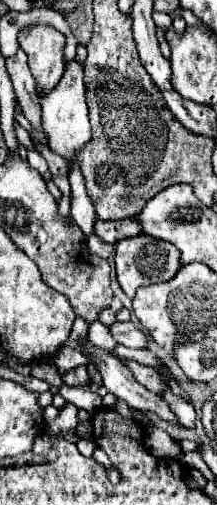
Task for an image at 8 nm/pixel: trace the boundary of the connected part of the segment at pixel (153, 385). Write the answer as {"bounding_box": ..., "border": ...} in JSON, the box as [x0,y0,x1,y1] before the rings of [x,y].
{"bounding_box":[124,360,166,394],"border":[[[124,360],[124,364],[130,368],[130,372],[132,372],[132,376],[136,378],[136,382],[142,384],[142,386],[146,386],[150,392],[162,394],[162,392],[166,390],[166,384],[162,382],[158,370],[150,368],[150,366],[140,366],[140,364],[134,362],[134,360]]]}

